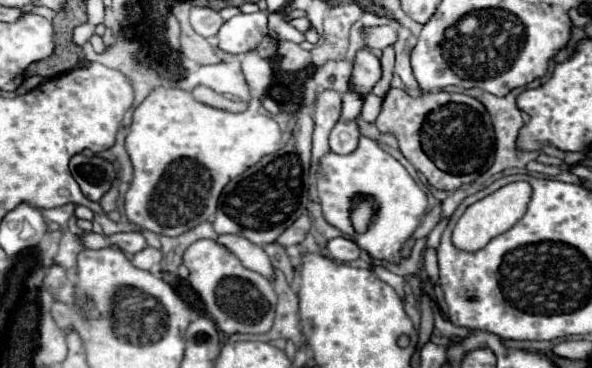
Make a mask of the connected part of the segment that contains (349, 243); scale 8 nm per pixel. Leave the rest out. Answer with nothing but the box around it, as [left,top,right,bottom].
[327,236,361,262]

